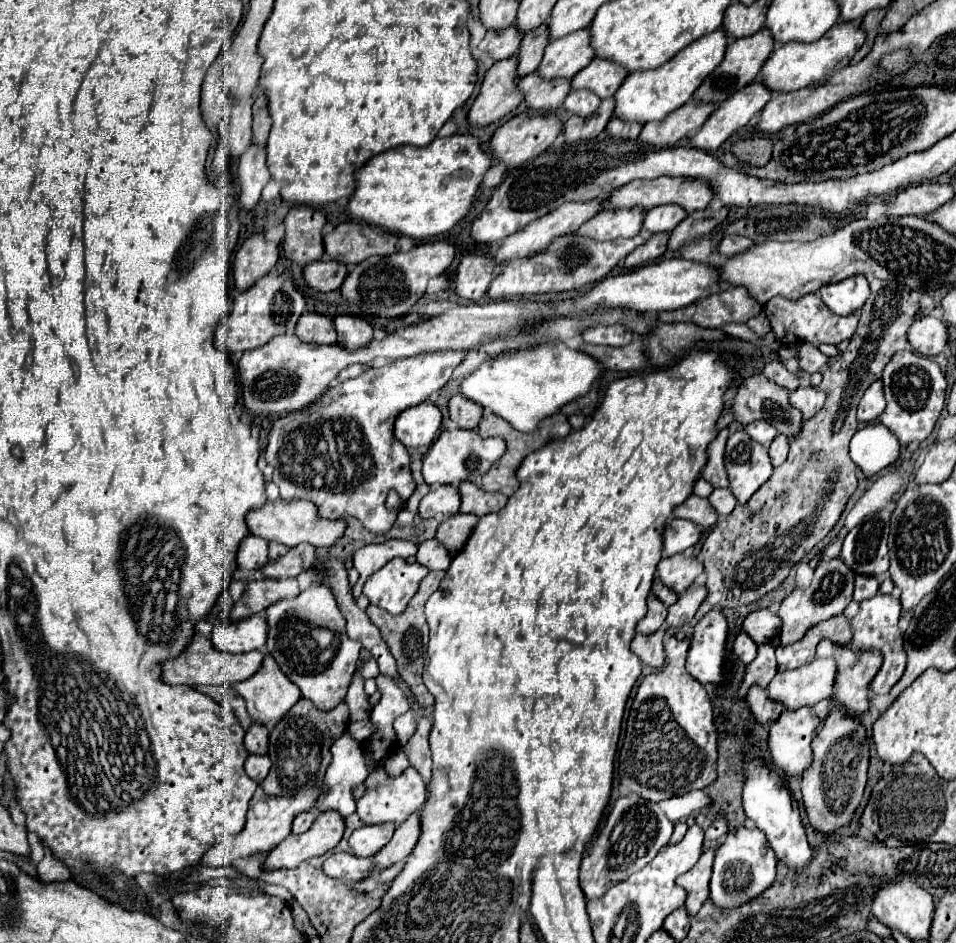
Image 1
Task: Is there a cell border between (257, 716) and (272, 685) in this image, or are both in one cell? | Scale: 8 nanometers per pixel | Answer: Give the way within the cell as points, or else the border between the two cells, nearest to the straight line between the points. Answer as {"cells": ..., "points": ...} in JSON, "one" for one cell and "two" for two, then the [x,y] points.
{"cells":"one","points":[[258,715]]}

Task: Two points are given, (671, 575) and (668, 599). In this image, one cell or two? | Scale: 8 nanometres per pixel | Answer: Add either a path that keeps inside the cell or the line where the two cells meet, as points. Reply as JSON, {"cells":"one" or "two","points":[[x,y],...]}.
{"cells":"two","points":[[656,576],[660,577],[662,579],[662,582],[666,586],[668,586],[670,590],[673,590],[675,593],[678,593],[679,595]]}

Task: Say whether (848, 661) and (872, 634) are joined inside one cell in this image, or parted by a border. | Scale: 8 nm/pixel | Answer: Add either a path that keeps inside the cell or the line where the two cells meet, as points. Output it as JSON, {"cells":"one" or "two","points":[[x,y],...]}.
{"cells":"two","points":[[851,645],[851,649],[857,653],[878,651],[882,655],[883,662],[881,668],[869,685],[870,697]]}

